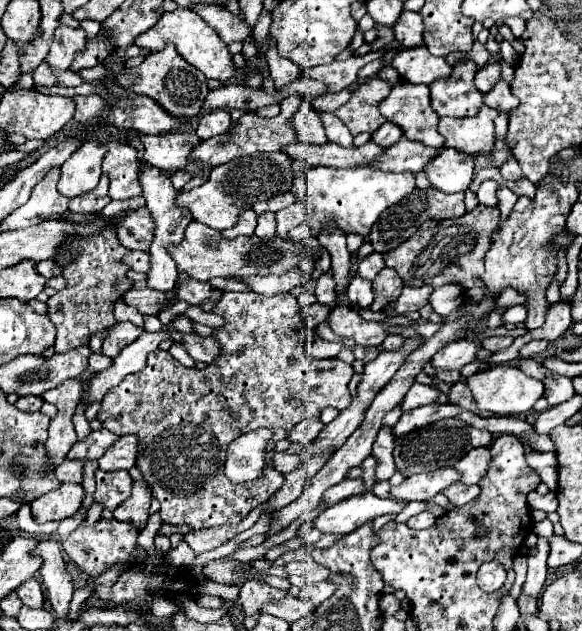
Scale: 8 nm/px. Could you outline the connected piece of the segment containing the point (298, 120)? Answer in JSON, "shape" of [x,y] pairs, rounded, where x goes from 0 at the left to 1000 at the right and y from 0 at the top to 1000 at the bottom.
{"shape":[[[526,158],[515,165],[515,171],[498,187],[498,200],[505,203],[509,219],[515,225],[533,225],[533,228],[564,225],[564,219],[560,219],[560,212],[553,206],[553,193],[546,187],[546,177]]]}

